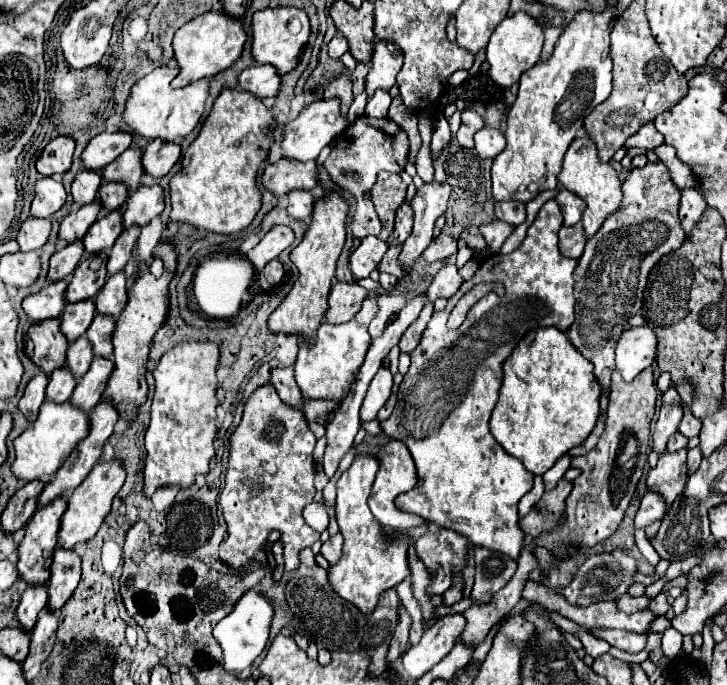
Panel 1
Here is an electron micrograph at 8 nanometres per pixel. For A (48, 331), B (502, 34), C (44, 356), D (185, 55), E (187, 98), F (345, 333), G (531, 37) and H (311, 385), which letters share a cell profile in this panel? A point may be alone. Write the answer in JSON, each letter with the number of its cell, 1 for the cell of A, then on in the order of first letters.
{"A":1,"B":2,"C":1,"D":3,"E":4,"F":5,"G":2,"H":5}

